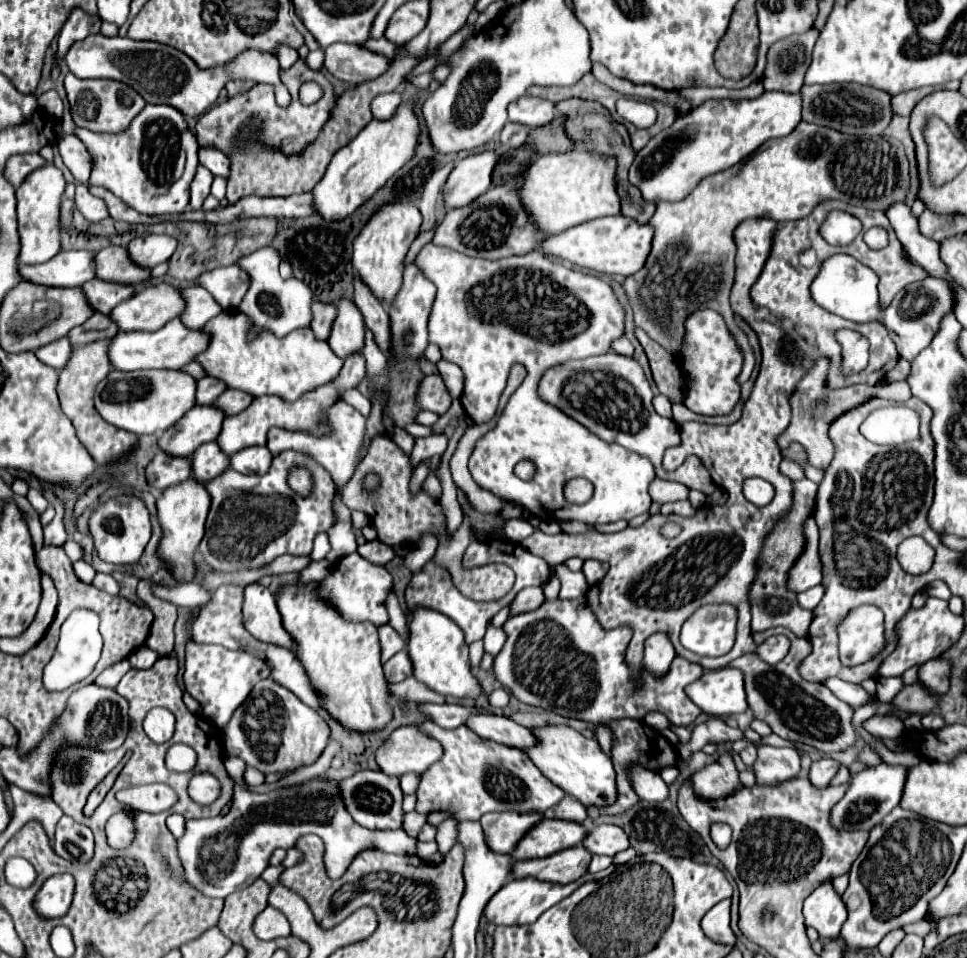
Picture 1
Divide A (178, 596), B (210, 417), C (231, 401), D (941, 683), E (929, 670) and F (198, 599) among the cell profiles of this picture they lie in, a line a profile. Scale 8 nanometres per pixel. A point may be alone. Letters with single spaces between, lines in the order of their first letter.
A F
B
C
D E

